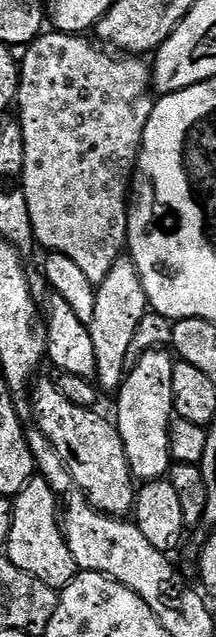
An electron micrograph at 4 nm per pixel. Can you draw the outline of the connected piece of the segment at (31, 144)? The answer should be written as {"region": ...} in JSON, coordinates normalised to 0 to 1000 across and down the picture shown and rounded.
{"region":[[[204,50],[181,60],[162,60],[153,66],[106,74],[111,93],[97,89],[83,97],[93,127],[74,138],[74,160],[83,168],[93,166],[83,190],[120,226],[102,297],[120,308],[120,327],[139,327],[148,372],[181,385],[190,380],[208,386],[208,394],[245,399],[301,399],[324,408],[343,408],[343,414],[361,414],[361,421],[380,421],[398,440],[454,446],[472,440],[491,440],[491,427],[509,427],[509,421],[528,421],[528,414],[583,392],[602,294],[620,284],[630,250],[648,246],[657,214],[676,201],[676,188],[694,188],[713,154],[694,146],[694,104],[681,96],[630,88],[523,88],[495,77],[468,75],[458,71],[421,72],[389,61],[398,60],[347,53]]]}

